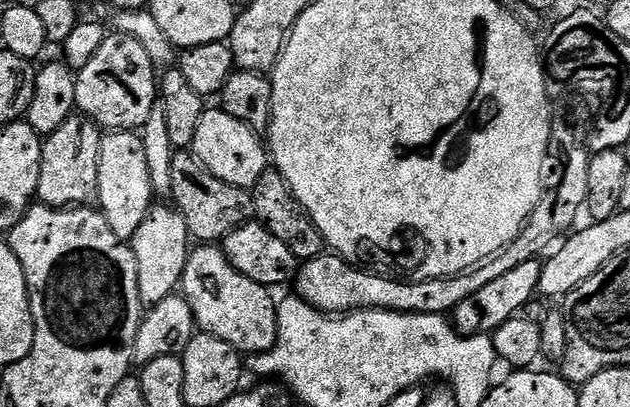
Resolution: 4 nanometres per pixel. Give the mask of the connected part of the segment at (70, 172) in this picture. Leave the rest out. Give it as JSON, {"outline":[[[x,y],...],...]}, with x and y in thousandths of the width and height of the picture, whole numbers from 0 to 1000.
{"outline":[[[119,283],[68,344],[63,450],[57,477],[65,501],[84,514],[110,514],[141,506],[154,486],[162,339],[163,329],[143,290]]]}

